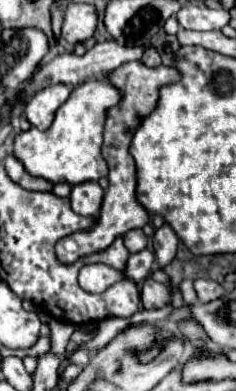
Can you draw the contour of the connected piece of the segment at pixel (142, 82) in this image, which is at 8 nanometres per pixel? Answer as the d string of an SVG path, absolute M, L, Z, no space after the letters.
M141 60L135 62L125 62L119 68L115 68L113 72L109 72L105 76L119 92L121 92L121 100L119 104L115 104L113 108L107 110L107 120L105 120L105 140L103 140L103 148L101 154L109 166L109 186L103 194L103 204L99 214L95 216L95 224L89 230L83 232L73 232L65 238L61 238L55 244L55 256L59 262L63 264L73 264L83 256L95 254L95 252L103 252L107 250L113 240L117 236L123 236L129 230L135 228L143 228L149 222L149 212L137 202L135 198L135 162L129 154L129 142L133 138L133 132L139 124L139 118L147 116L155 106L157 106L157 98L159 98L159 88L165 84L171 84L179 78L177 70L173 66L157 66L157 68L149 68L145 66Z

